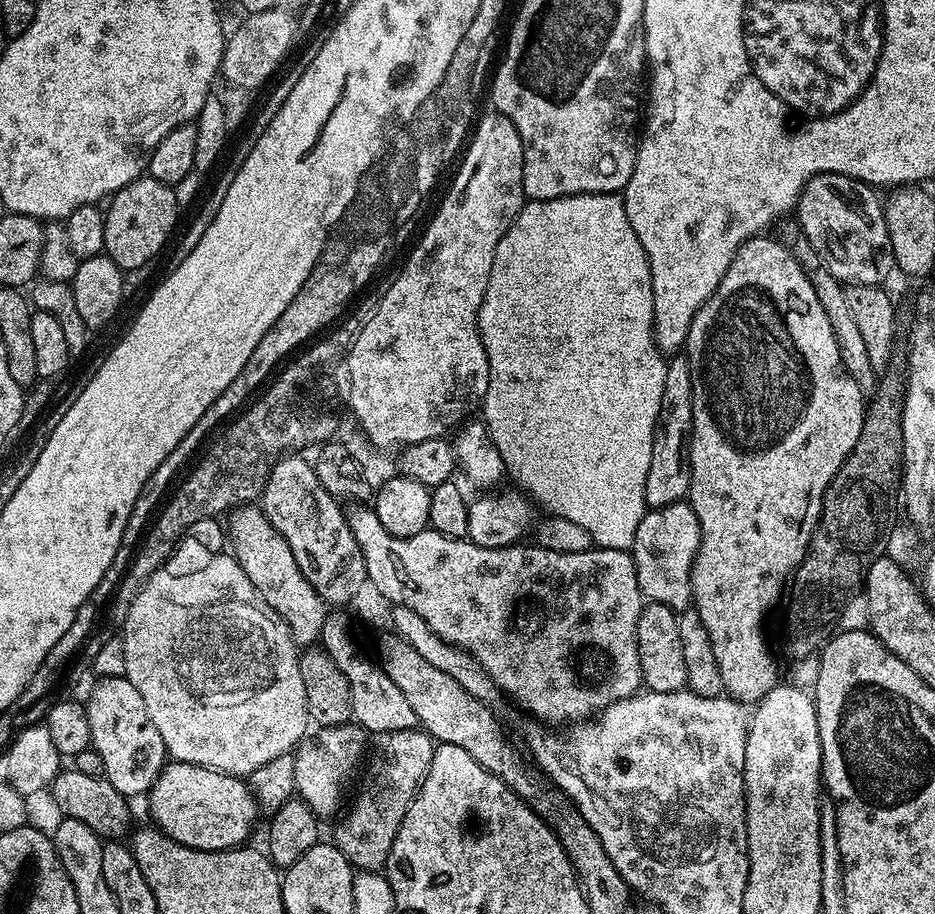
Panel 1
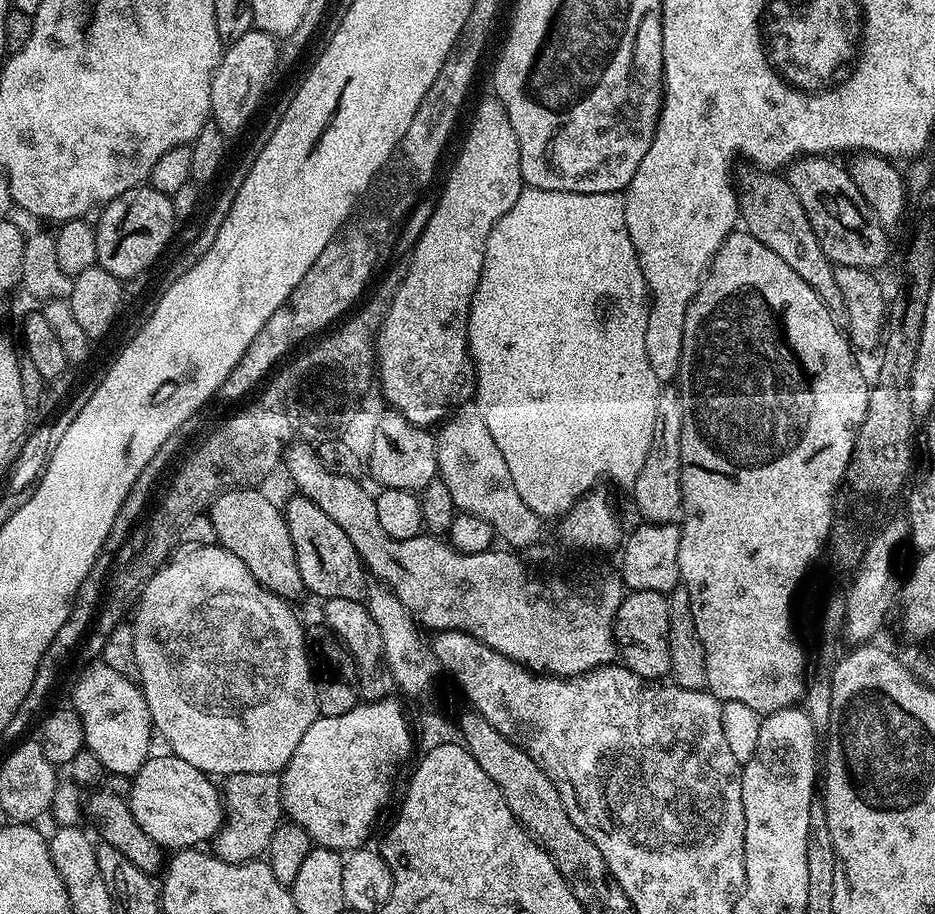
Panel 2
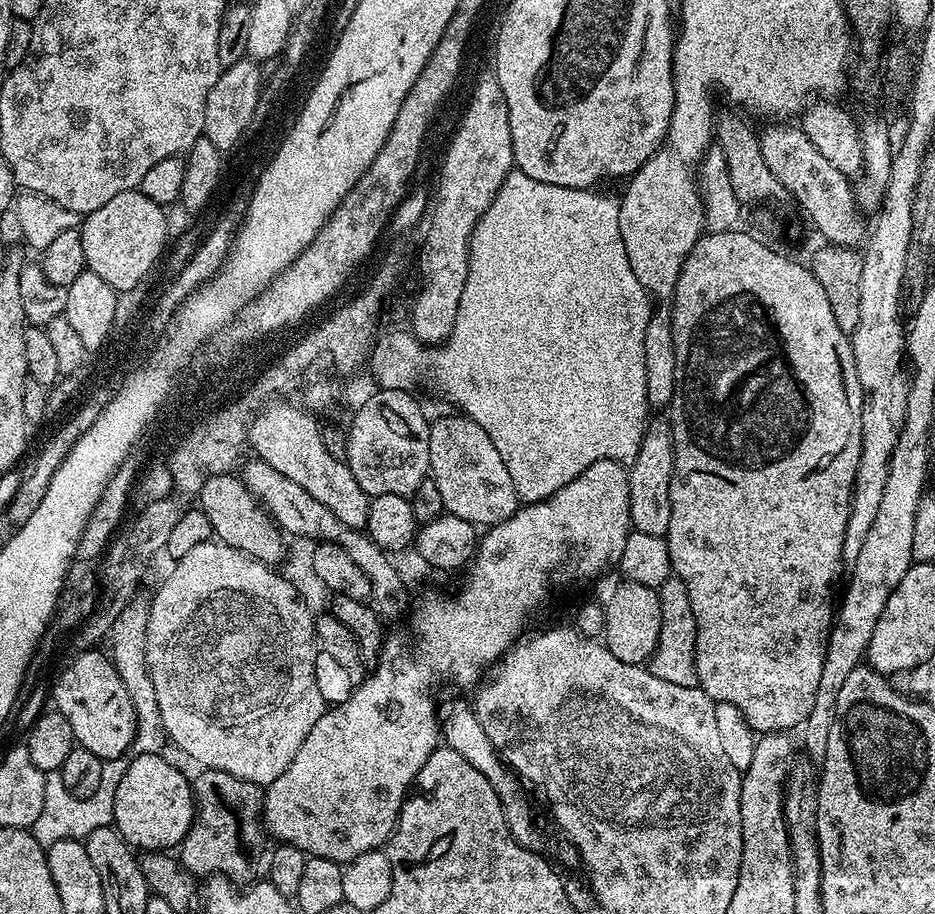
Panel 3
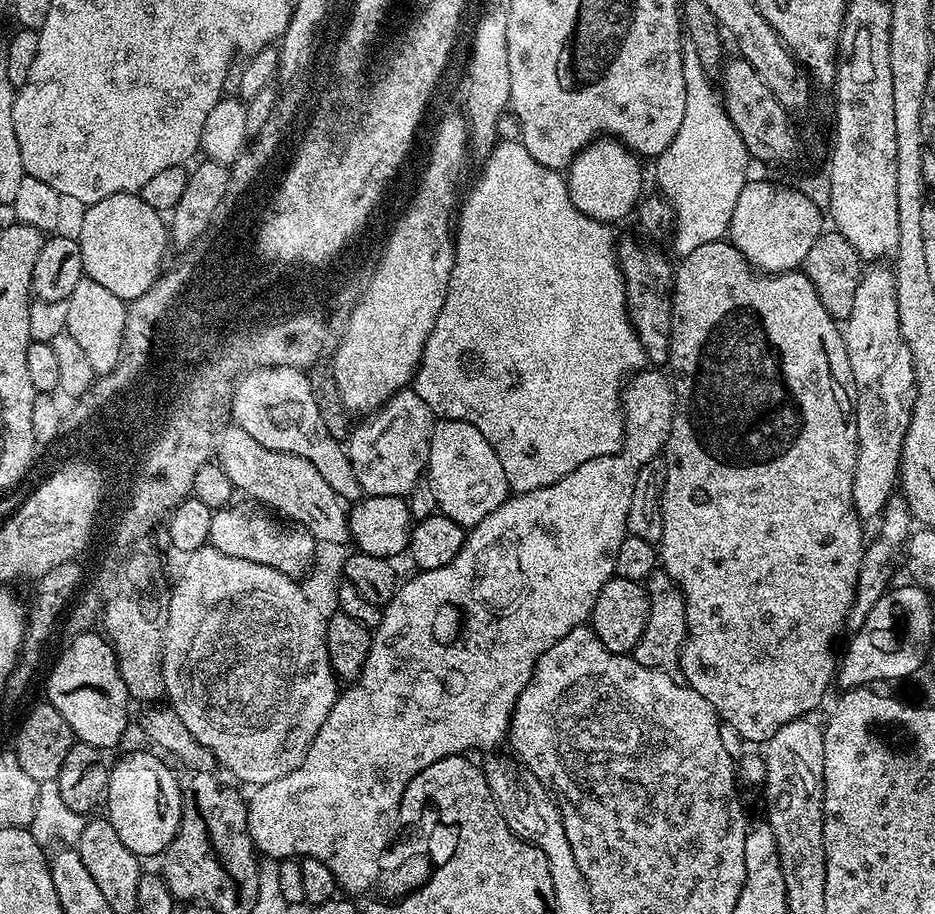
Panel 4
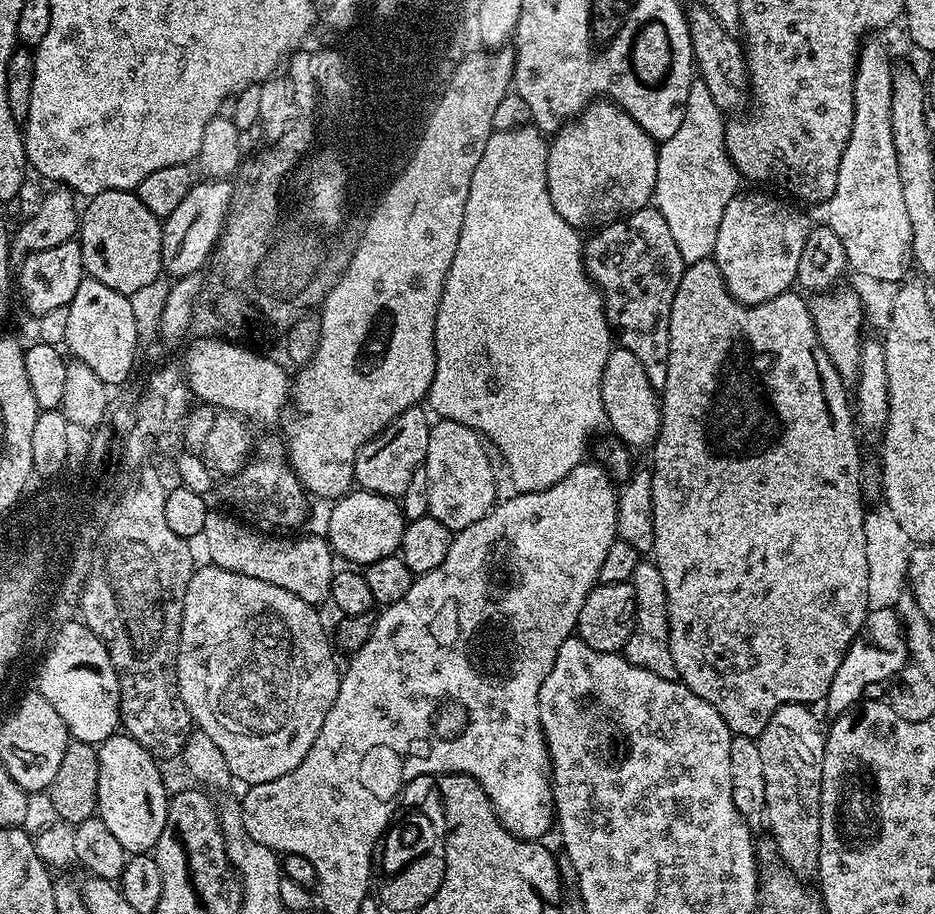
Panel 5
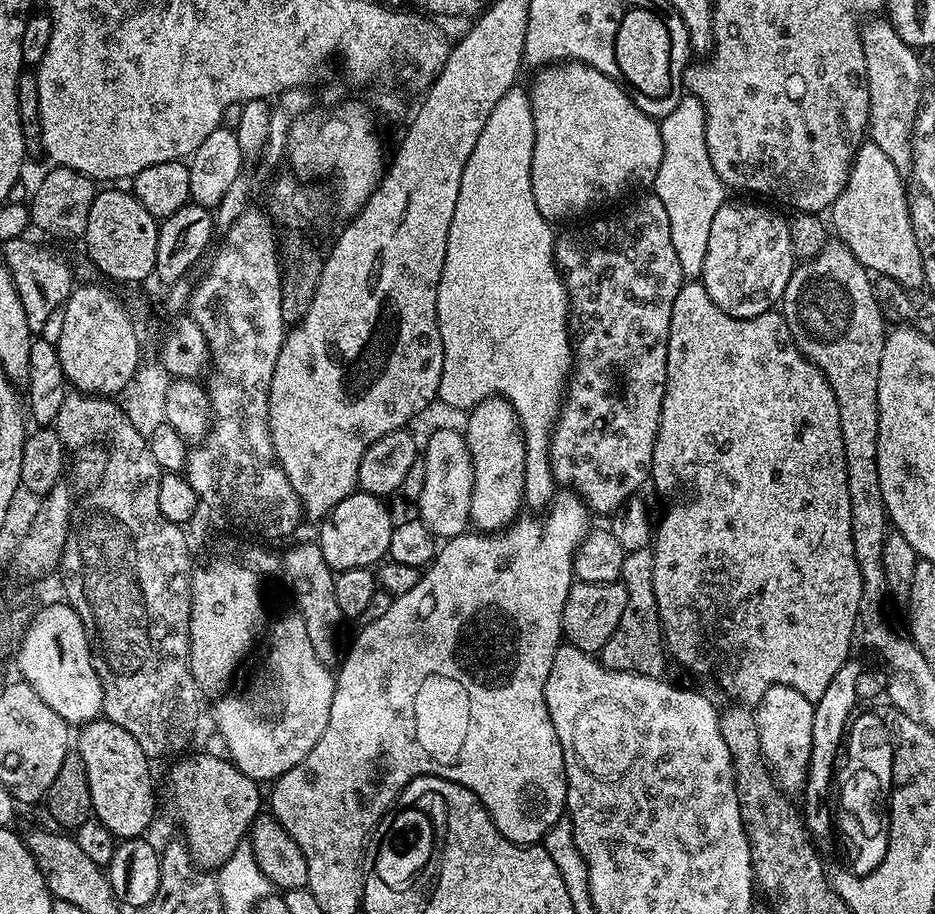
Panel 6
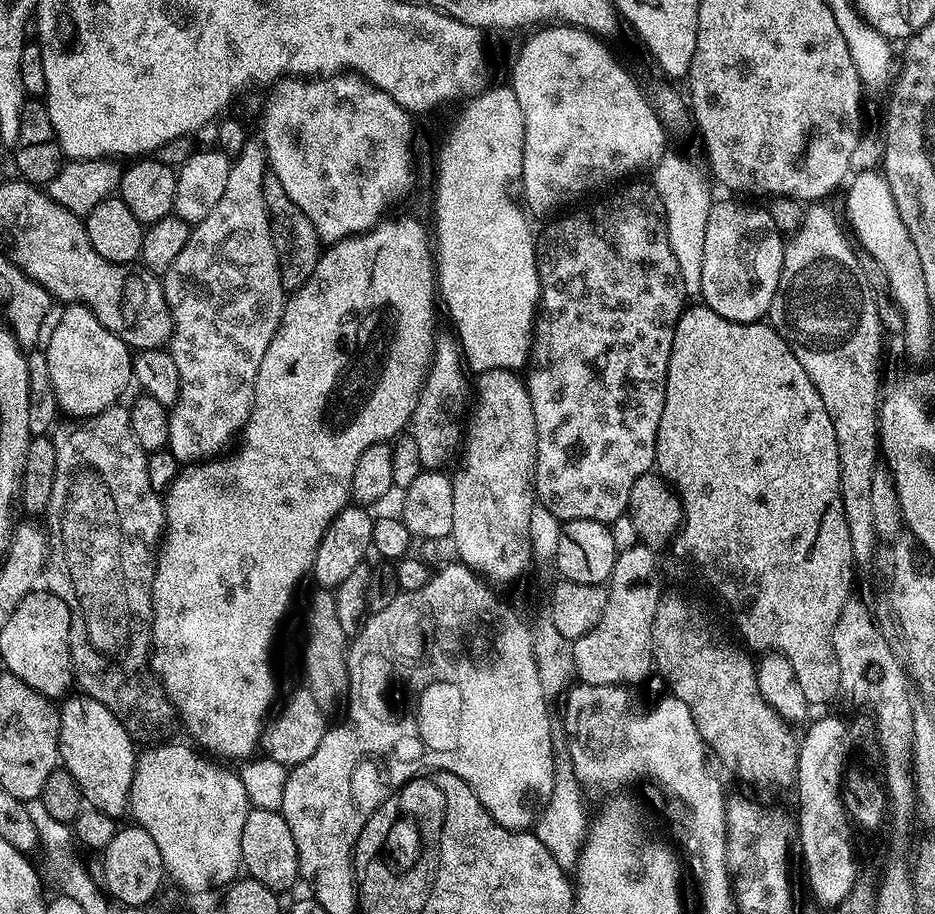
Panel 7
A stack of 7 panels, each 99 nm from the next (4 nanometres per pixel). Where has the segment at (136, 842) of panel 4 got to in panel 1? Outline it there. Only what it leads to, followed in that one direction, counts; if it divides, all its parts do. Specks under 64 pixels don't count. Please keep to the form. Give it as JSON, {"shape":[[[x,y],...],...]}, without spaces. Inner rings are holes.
{"shape":[[[181,760],[165,763],[146,793],[147,800],[155,827],[182,846],[207,852],[227,852],[243,845],[258,817],[256,799],[241,777]]]}

